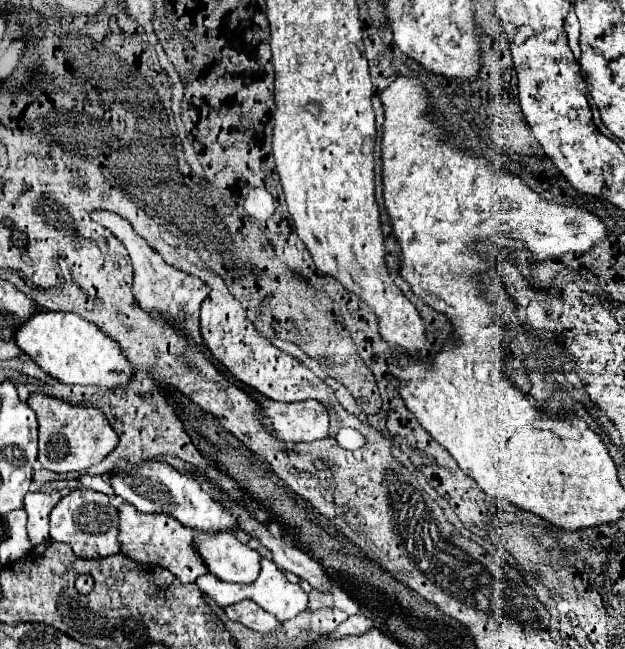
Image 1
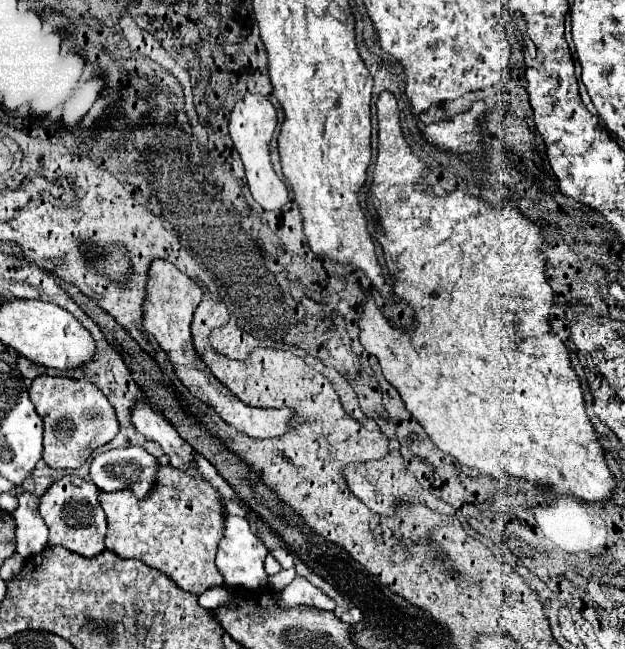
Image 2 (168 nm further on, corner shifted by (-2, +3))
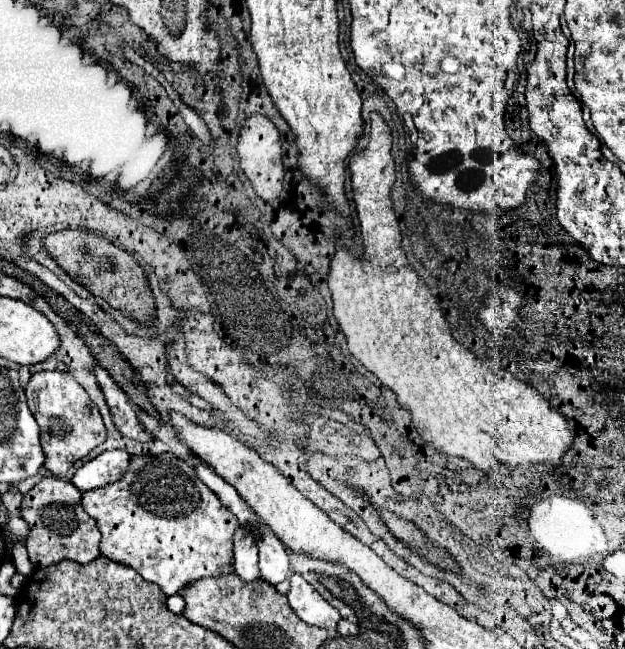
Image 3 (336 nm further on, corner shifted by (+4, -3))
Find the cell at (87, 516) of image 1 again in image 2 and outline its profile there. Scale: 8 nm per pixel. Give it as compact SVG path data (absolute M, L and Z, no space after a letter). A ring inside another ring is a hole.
M65 476L57 480L43 494L39 512L49 526L49 544L65 546L67 550L81 556L97 556L105 550L107 518L99 506L99 488L95 488L91 480L83 480L79 476Z

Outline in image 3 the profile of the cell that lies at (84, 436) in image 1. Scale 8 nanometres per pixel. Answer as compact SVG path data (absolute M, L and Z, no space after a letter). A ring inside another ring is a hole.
M37 372L31 376L27 388L27 406L41 426L41 444L47 456L45 468L55 476L65 476L65 472L83 456L87 456L95 446L103 444L107 438L101 414L77 380L65 372Z

